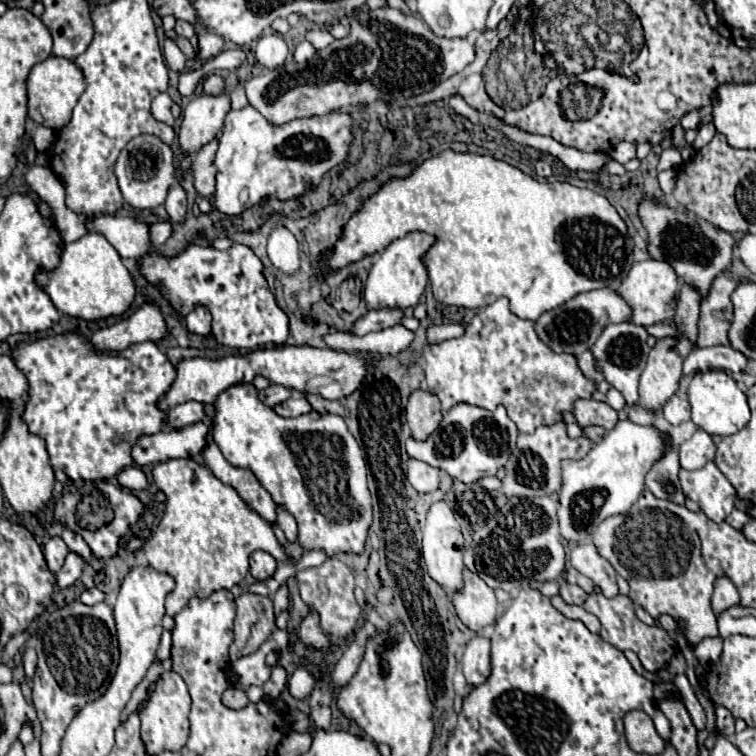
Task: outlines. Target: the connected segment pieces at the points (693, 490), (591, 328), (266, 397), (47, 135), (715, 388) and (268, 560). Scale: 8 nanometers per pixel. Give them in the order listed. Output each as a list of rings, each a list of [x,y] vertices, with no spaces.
[[[707,462],[703,468],[691,472],[681,470],[679,480],[685,496],[697,502],[711,520],[723,522],[733,510],[737,492],[715,462]]]
[[[601,288],[601,290],[575,296],[573,300],[565,302],[561,308],[541,314],[541,318],[535,322],[535,328],[541,340],[553,352],[567,352],[567,354],[579,356],[595,344],[595,340],[601,336],[607,324],[629,322],[631,314],[633,314],[633,308],[623,300],[623,296],[615,288]]]
[[[271,384],[269,388],[259,392],[259,400],[267,406],[275,406],[275,404],[287,400],[287,398],[289,398],[289,390],[283,388],[283,386],[277,386],[277,384]]]
[[[37,126],[35,134],[33,134],[33,142],[35,142],[37,152],[43,152],[45,148],[49,148],[53,136],[55,136],[55,130],[51,130],[51,128],[47,128],[47,126]]]
[[[723,370],[697,372],[691,380],[691,386],[689,386],[687,394],[689,394],[689,402],[691,402],[691,420],[711,436],[715,436],[715,434],[721,434],[721,436],[735,434],[751,418],[747,396],[739,390],[737,382]]]
[[[253,552],[251,556],[251,574],[255,580],[267,580],[273,576],[277,568],[277,562],[267,552]]]

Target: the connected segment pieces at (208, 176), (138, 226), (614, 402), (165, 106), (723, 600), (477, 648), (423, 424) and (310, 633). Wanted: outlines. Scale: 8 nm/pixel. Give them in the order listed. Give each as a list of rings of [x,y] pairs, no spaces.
[[[214,138],[197,152],[197,156],[193,160],[193,168],[191,168],[193,186],[195,186],[197,194],[203,198],[213,196],[213,162],[217,147],[218,139]]]
[[[89,216],[85,220],[89,232],[103,234],[121,258],[141,258],[151,248],[151,224],[135,218]]]
[[[611,388],[607,393],[606,393],[606,400],[605,402],[609,404],[612,408],[614,408],[616,411],[620,411],[624,409],[626,406],[626,402],[622,394],[614,389]]]
[[[167,92],[159,94],[155,97],[151,104],[151,113],[153,117],[169,126],[174,126],[176,121],[171,113],[173,101]]]
[[[717,580],[715,582],[715,592],[713,592],[713,612],[715,614],[721,614],[725,610],[729,610],[731,606],[737,606],[739,604],[739,594],[737,594],[737,588],[733,586],[731,580]]]
[[[473,636],[463,652],[461,658],[463,674],[471,686],[483,684],[491,672],[489,668],[489,638]]]
[[[413,390],[407,402],[407,424],[417,440],[425,440],[441,422],[441,402],[429,390]]]
[[[311,612],[303,622],[301,622],[301,638],[307,646],[313,646],[313,648],[327,648],[329,646],[329,638],[321,632],[319,628],[319,620],[317,620],[317,614]]]

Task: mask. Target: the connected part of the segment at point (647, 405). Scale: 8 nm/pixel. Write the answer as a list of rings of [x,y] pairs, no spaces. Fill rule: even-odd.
[[[671,338],[657,340],[657,346],[649,352],[647,366],[645,366],[643,374],[641,374],[641,380],[639,380],[639,404],[649,412],[661,412],[663,404],[671,396],[675,396],[675,392],[679,390],[679,380],[683,376],[683,372],[681,372],[683,358],[671,350],[673,344],[675,344],[675,340],[671,340]]]

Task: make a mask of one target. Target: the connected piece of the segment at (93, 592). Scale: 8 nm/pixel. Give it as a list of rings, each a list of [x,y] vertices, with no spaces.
[[[89,588],[89,590],[85,590],[83,594],[81,594],[81,602],[83,604],[97,604],[97,602],[101,602],[101,600],[105,600],[105,594],[103,592],[99,592],[97,588]]]

